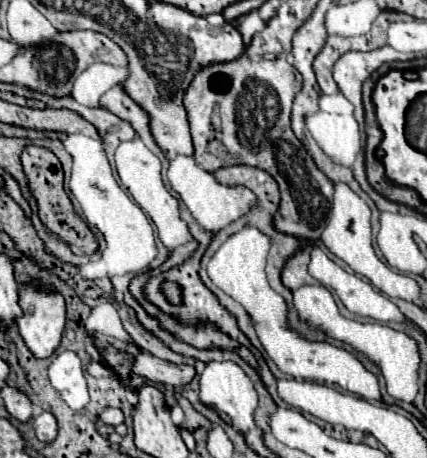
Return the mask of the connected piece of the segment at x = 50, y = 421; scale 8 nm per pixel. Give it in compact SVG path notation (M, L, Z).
M42 412L40 416L36 416L34 418L34 432L36 432L36 438L40 442L52 442L56 438L56 432L58 432L58 424L54 420L54 414Z

